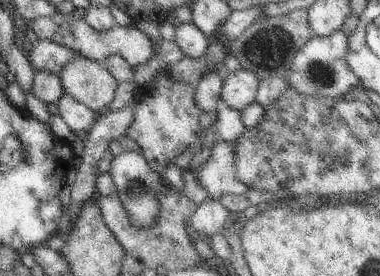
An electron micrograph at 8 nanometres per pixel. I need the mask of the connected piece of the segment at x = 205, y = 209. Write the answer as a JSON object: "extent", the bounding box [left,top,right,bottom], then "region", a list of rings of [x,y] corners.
{"extent":[189,199,230,237],"region":[[[207,199],[198,205],[198,209],[189,221],[189,226],[193,235],[212,237],[220,234],[224,229],[224,224],[230,212],[219,200]]]}

